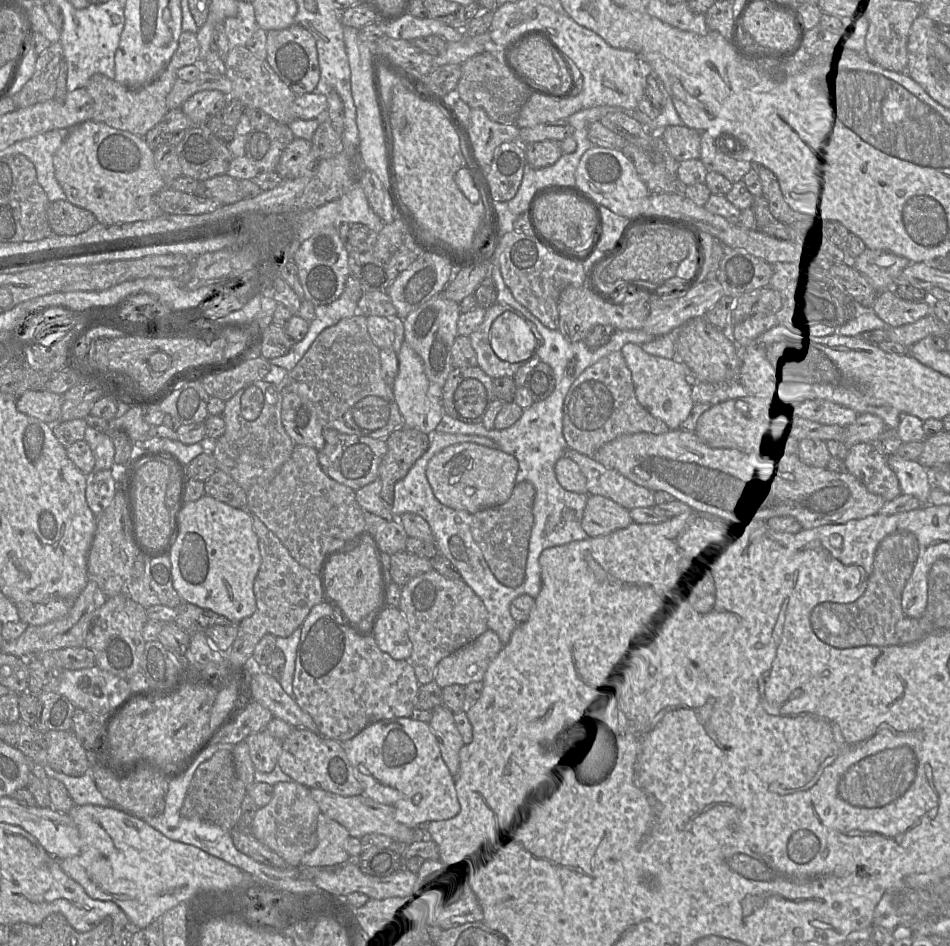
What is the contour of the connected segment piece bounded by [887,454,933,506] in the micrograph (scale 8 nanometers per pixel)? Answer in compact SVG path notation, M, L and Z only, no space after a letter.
M895 454L887 456L887 463L897 477L901 494L917 498L920 506L929 503L933 487L929 470L921 466L917 460L904 460Z

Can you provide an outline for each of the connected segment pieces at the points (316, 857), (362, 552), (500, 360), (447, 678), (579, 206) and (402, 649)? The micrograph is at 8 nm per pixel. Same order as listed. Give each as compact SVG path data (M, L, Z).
M320 813L316 834L317 845L303 856L302 866L334 867L349 860L350 856L345 850L345 842L350 834L344 826Z
M373 537L363 538L352 550L334 555L321 578L329 599L334 601L355 626L362 626L378 606L381 598L379 551Z
M495 303L486 309L481 325L469 335L476 353L477 366L492 379L513 377L537 354L544 340L535 325L509 305Z
M487 629L471 643L443 658L436 667L434 681L440 688L483 681L490 663L503 647L499 636Z
M549 194L540 198L534 207L534 219L544 236L573 251L585 250L592 242L597 229L593 208L571 194Z
M388 606L377 621L373 637L379 649L393 659L409 660L412 643L408 628L408 622L400 609Z

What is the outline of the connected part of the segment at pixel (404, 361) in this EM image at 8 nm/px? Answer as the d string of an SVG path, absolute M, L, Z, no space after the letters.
M407 342L402 343L397 357L398 373L392 384L392 389L403 417L403 424L431 435L444 414L441 397L434 396L430 393L430 383L424 373L422 359Z

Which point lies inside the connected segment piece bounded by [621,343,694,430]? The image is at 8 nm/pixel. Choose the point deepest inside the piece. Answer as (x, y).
(660, 386)

